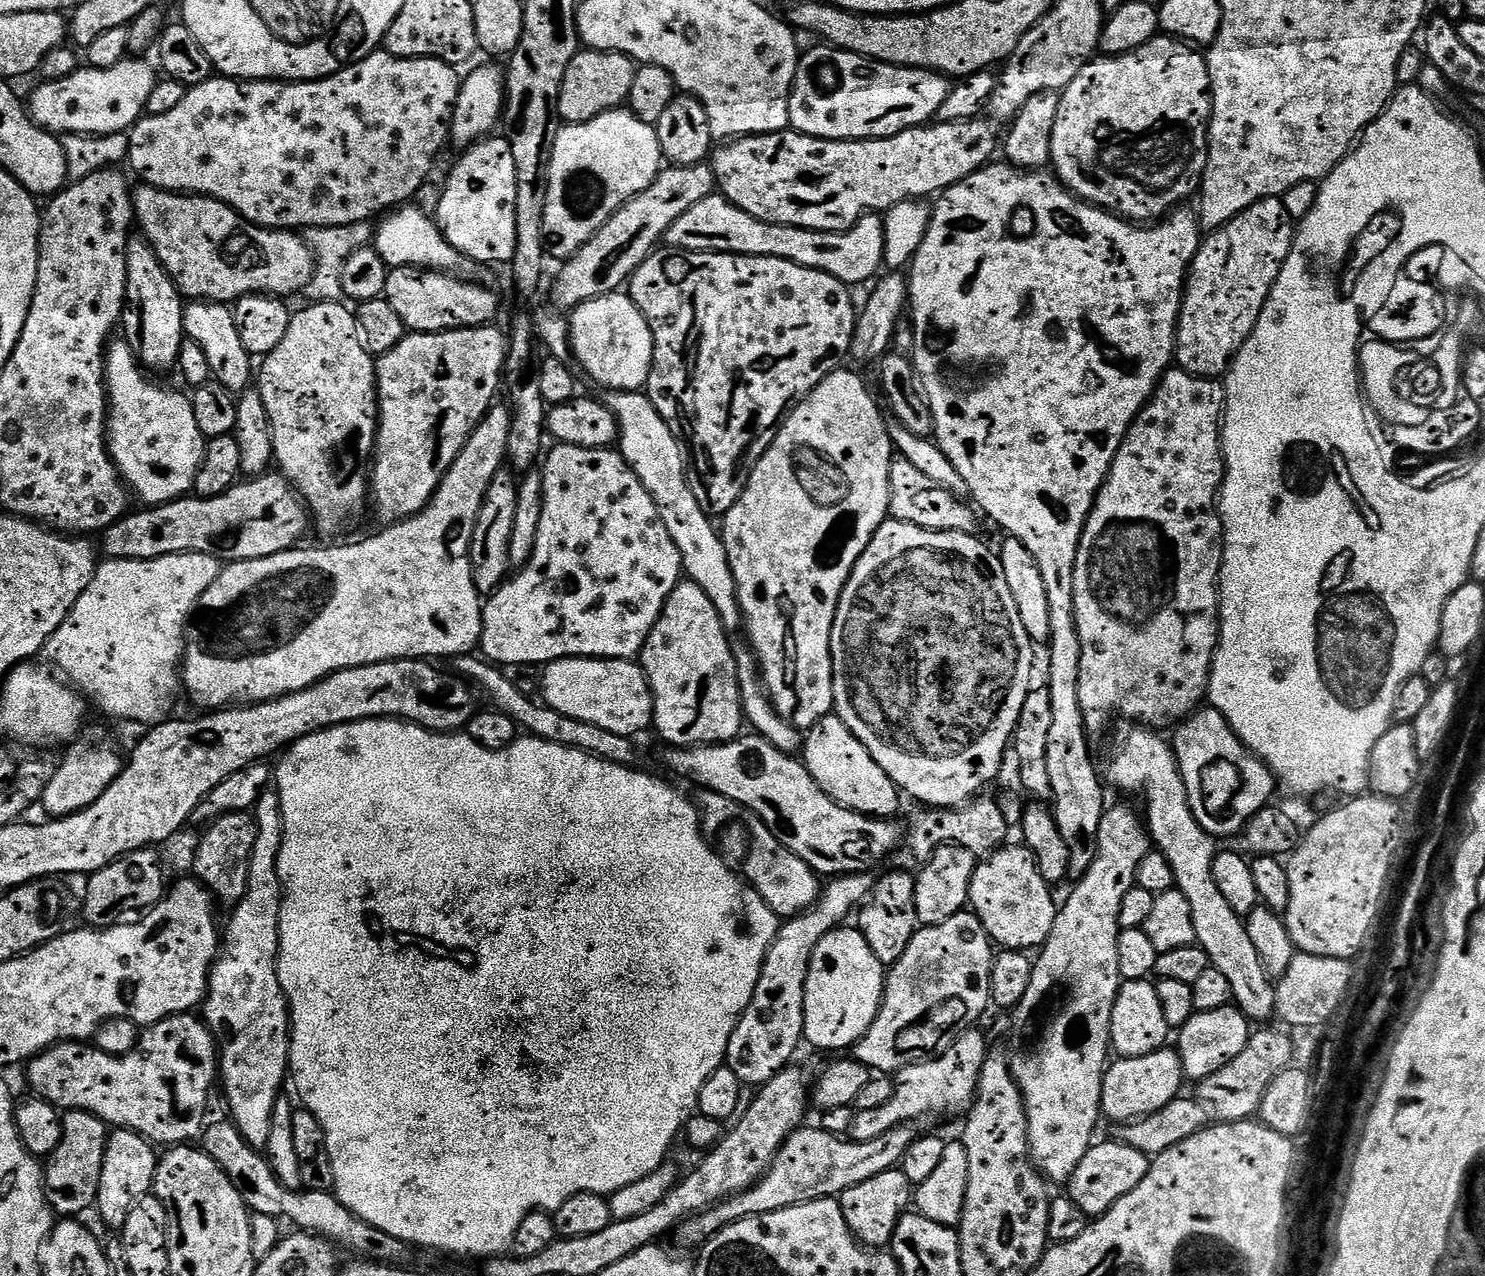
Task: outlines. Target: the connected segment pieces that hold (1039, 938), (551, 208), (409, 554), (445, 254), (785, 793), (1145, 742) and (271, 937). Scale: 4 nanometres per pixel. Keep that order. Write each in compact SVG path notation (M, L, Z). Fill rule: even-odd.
M1004 846L977 863L970 882L968 903L993 945L1004 950L1040 950L1050 938L1058 904L1052 901L1053 889L1036 869L1032 851L1027 846L1010 847Z
M631 110L603 112L598 118L587 120L581 124L564 124L558 134L558 142L554 142L554 158L550 162L550 190L546 194L544 239L548 241L549 253L551 253L555 259L557 256L557 261L563 262L567 260L569 256L579 251L580 248L586 246L586 242L590 242L590 238L594 238L594 234L598 234L598 230L602 230L602 226L606 226L608 219L610 219L625 202L633 200L638 194L642 194L646 190L646 186L650 186L656 180L656 176L662 171L662 165L664 163L664 151L660 145L660 138L656 133L655 127L639 120Z
M503 402L493 404L481 418L479 426L472 431L472 437L458 454L454 466L450 468L446 478L441 482L434 498L417 516L410 516L406 520L385 527L383 529L385 532L380 532L377 536L368 536L365 540L358 541L357 544L340 544L337 548L297 546L278 554L270 554L266 558L238 560L221 567L218 578L214 578L210 590L206 590L206 594L202 594L202 598L196 603L196 610L186 633L186 647L182 661L182 688L185 693L188 691L189 698L200 707L200 710L223 710L233 706L264 704L268 700L277 700L280 696L288 696L292 692L306 690L330 674L341 672L347 668L370 666L391 660L436 658L432 656L455 658L477 651L484 625L484 610L482 594L476 588L472 573L472 539L486 494L490 490L494 478L502 471L508 460L514 412L507 403L505 404Z
M401 206L389 211L379 221L374 232L374 247L377 253L384 259L389 269L393 268L419 268L434 272L446 272L455 274L461 278L467 278L473 282L483 281L485 269L468 256L462 255L444 237L444 231L439 223L431 215L428 216L420 208L413 206Z
M759 734L741 735L734 740L727 740L724 744L702 744L698 748L665 747L664 764L682 780L689 780L697 784L697 789L705 792L717 792L742 806L749 808L755 816L763 822L802 862L806 862L821 877L835 878L838 876L855 876L868 874L876 868L900 844L900 828L888 818L873 818L863 816L849 808L843 808L834 802L814 782L808 769L795 755L778 750L770 742L766 742Z
M1128 722L1116 732L1116 745L1112 748L1112 761L1106 768L1106 776L1116 788L1121 788L1124 792L1141 792L1144 800L1148 803L1146 811L1146 827L1155 851L1161 852L1170 862L1170 870L1174 870L1176 888L1190 902L1190 914L1194 918L1194 930L1196 931L1196 943L1206 950L1209 965L1218 970L1222 970L1226 982L1230 982L1230 990L1234 997L1235 1007L1239 1008L1249 1021L1273 1019L1276 1016L1276 984L1271 976L1266 974L1262 962L1258 958L1258 950L1254 950L1254 942L1250 942L1248 925L1234 910L1230 910L1230 902L1226 902L1226 897L1214 882L1214 862L1218 855L1217 841L1209 832L1202 830L1198 818L1188 805L1188 795L1184 779L1180 773L1180 767L1176 761L1176 754L1171 743L1163 740L1159 731L1147 726L1137 726L1135 723Z
M269 790L261 794L260 801L256 803L254 809L254 819L256 821L256 837L254 838L254 850L250 854L250 878L246 886L246 894L242 894L240 901L231 909L232 917L228 920L228 928L226 924L226 939L223 941L222 951L219 953L216 963L212 966L211 976L208 977L208 994L202 1004L202 1009L204 1008L202 1019L216 1038L218 1076L222 1084L224 1080L224 1096L228 1099L229 1110L232 1111L232 1116L230 1116L231 1123L235 1124L237 1130L242 1134L242 1138L246 1138L246 1142L250 1142L252 1148L264 1150L267 1149L268 1143L270 1142L270 1122L274 1114L274 1106L282 1096L280 1087L286 1084L290 1076L288 1066L290 1013L288 1010L288 1000L284 997L284 991L280 985L278 970L276 969L276 960L280 957L280 911L282 910L282 902L284 901L284 883L280 881L280 871L278 870L278 858L280 857L282 842L284 841L284 815L280 812L280 797L275 791Z

